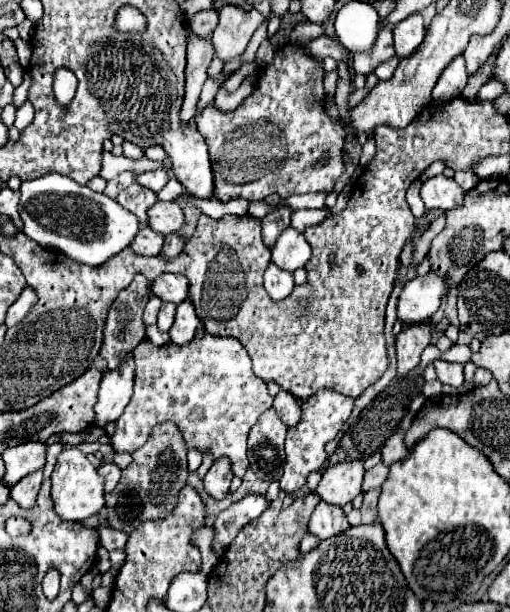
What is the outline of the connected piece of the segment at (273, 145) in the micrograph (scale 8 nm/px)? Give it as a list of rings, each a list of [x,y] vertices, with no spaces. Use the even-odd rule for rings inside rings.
[[[285,45],[275,53],[273,63],[265,65],[259,73],[255,91],[235,109],[235,111],[217,111],[213,105],[207,105],[197,117],[197,129],[205,137],[209,147],[209,157],[215,175],[215,197],[229,201],[235,197],[245,197],[249,201],[265,199],[267,195],[279,193],[281,199],[297,193],[315,193],[315,191],[333,191],[333,183],[343,173],[343,139],[345,131],[339,121],[331,121],[325,111],[325,93],[323,93],[323,67],[321,61],[313,59],[303,47]],[[323,151],[333,151],[333,161],[317,165]]]

